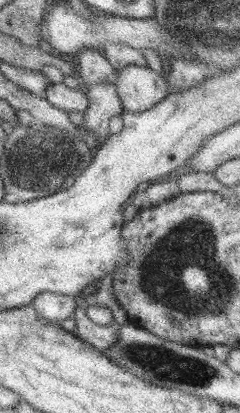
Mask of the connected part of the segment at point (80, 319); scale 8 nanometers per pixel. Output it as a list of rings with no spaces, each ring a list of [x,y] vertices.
[[[82,305],[75,307],[72,317],[75,320],[75,336],[85,340],[92,348],[103,352],[115,345],[120,326],[117,322],[95,324],[87,317]]]

